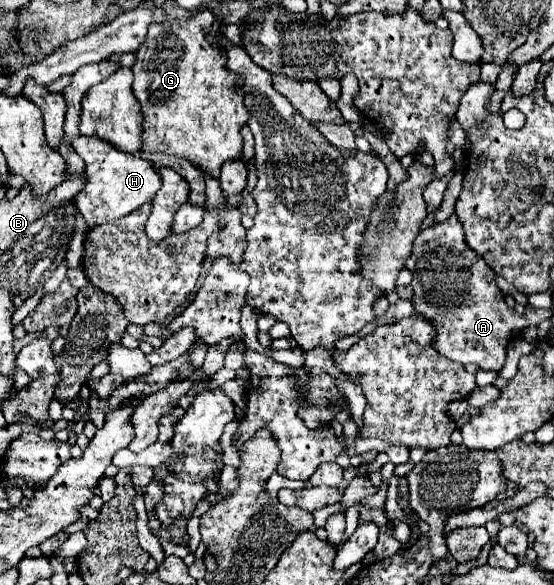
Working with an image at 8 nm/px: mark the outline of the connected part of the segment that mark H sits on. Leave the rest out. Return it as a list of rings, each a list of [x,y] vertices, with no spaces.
[[[79,137],[73,141],[73,149],[85,161],[85,175],[87,175],[85,187],[77,195],[77,207],[85,217],[87,225],[91,227],[117,221],[133,213],[143,203],[151,203],[155,193],[159,191],[161,179],[157,169],[141,157],[123,153],[97,137]]]

